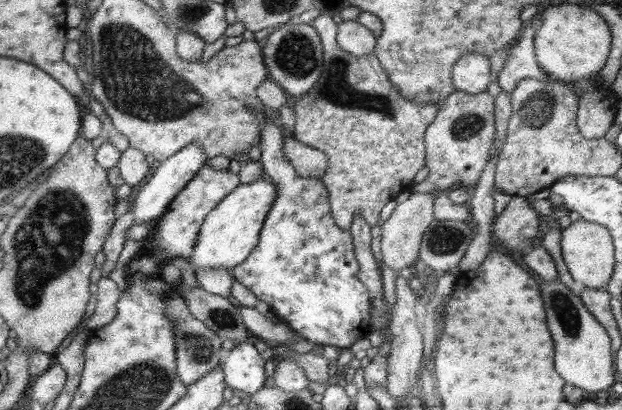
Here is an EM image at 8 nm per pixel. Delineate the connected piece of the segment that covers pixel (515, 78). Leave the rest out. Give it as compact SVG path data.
M536 16L531 22L526 23L517 42L508 48L509 53L498 75L498 82L502 89L510 94L519 80L524 78L546 80L548 78L548 74L538 64L534 52L533 37L538 30L538 21L539 17Z

